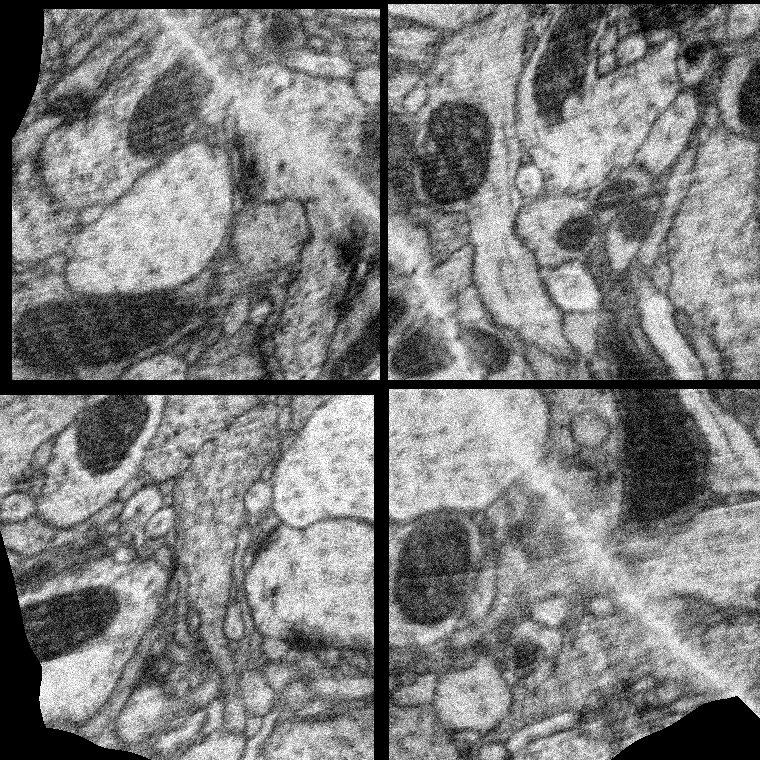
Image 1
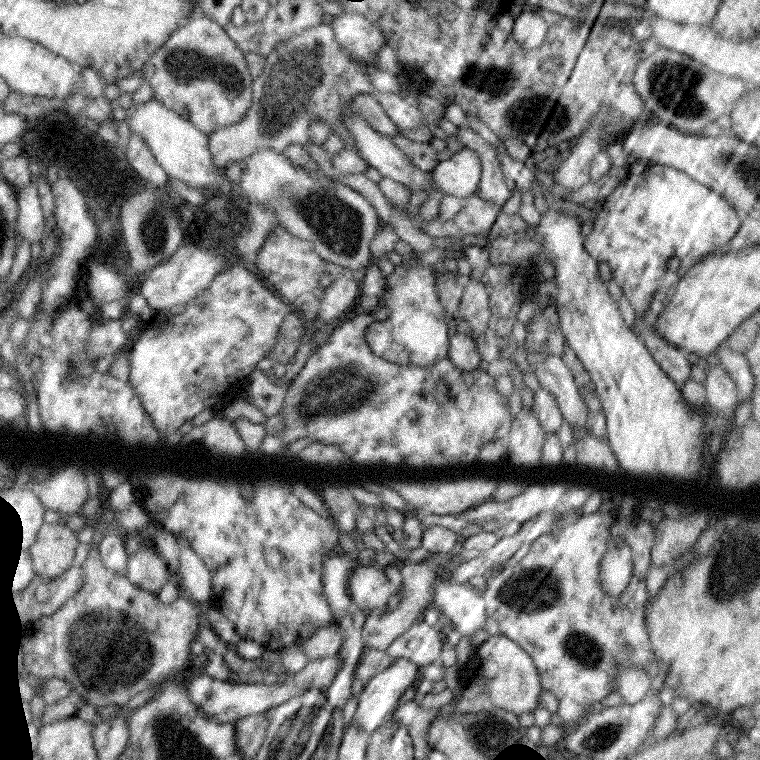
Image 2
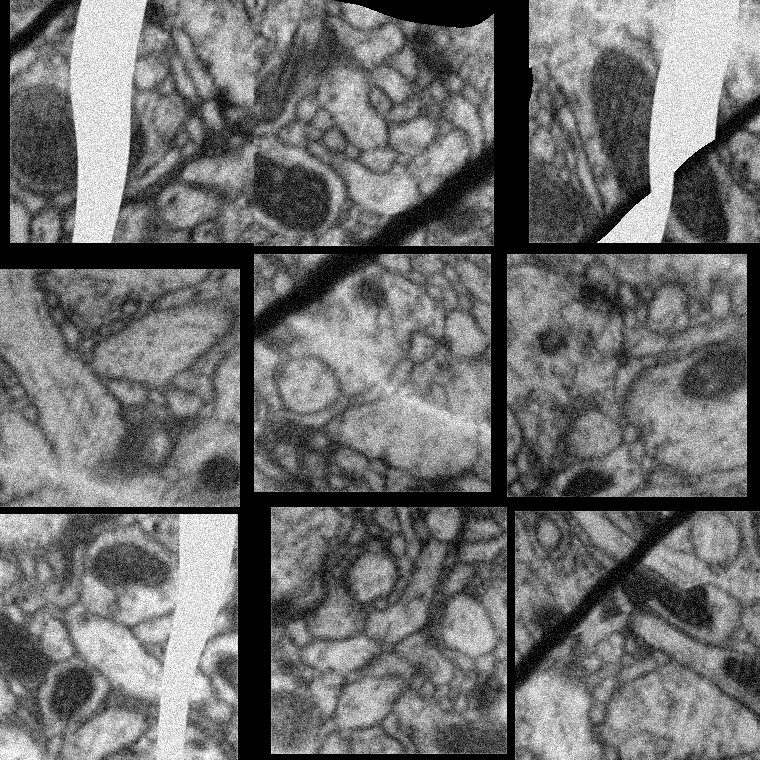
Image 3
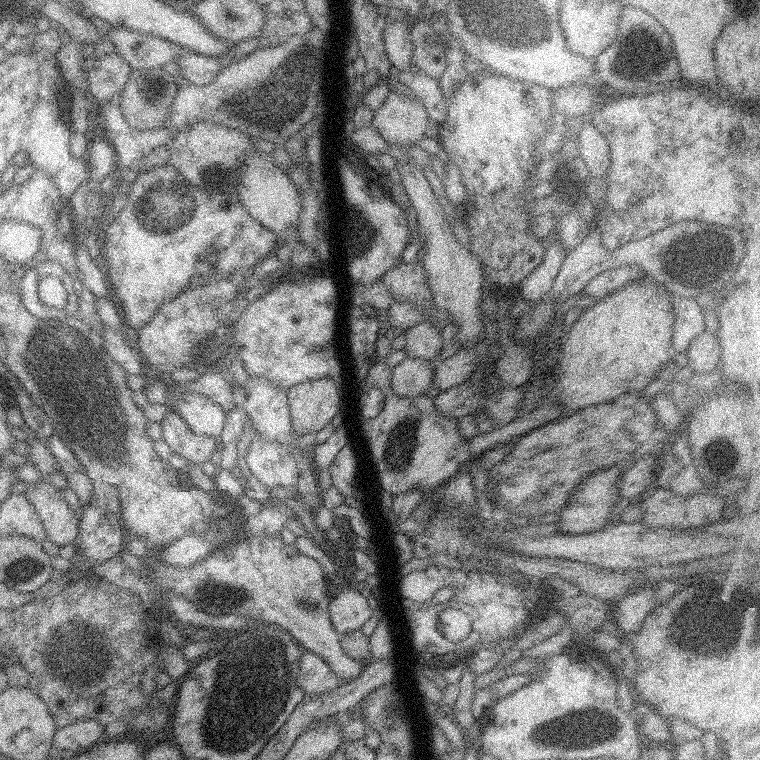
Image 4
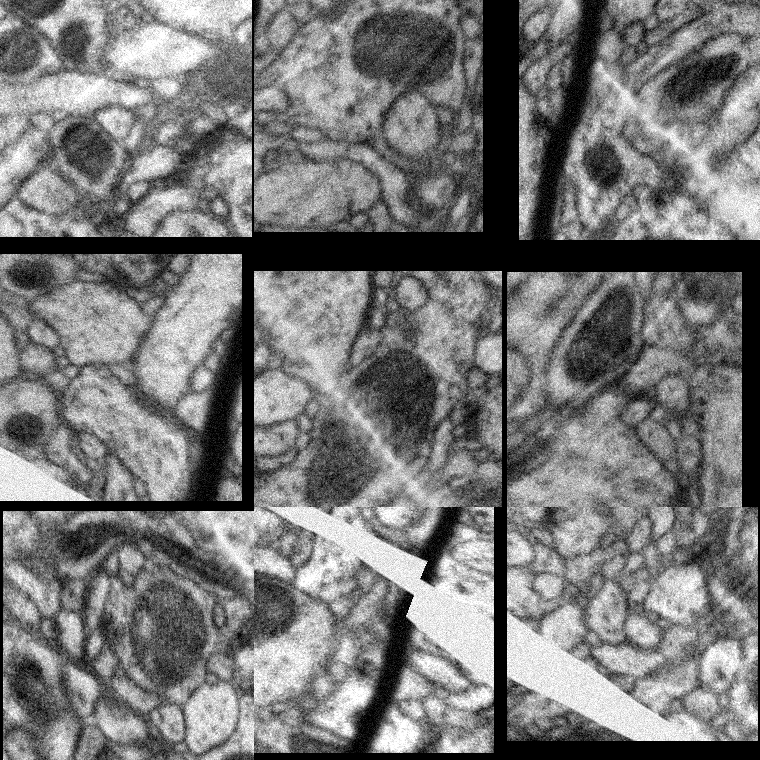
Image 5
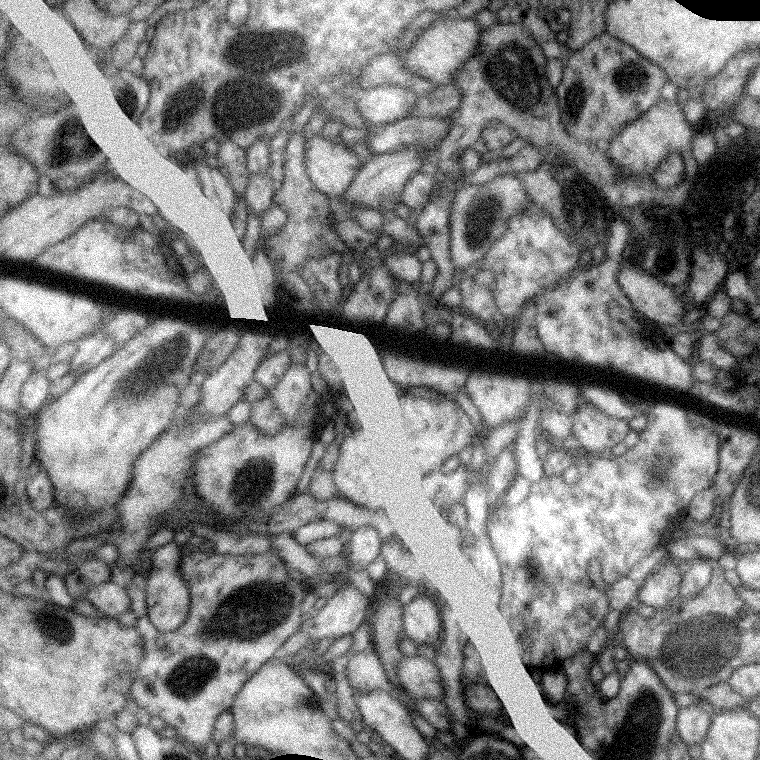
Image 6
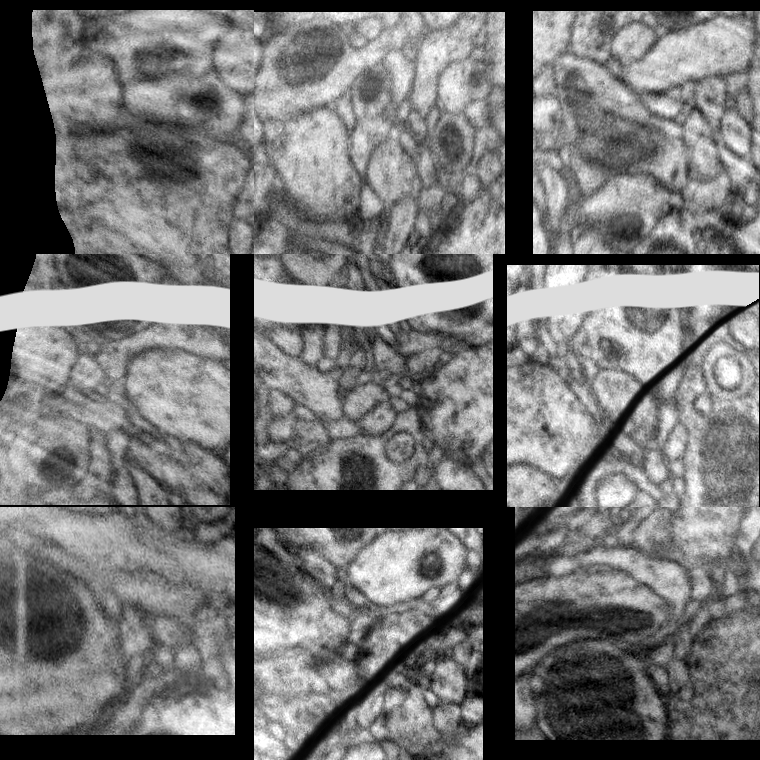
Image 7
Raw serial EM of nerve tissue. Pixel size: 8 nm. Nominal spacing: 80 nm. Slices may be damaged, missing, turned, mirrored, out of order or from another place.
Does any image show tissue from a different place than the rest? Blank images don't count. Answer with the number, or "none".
1

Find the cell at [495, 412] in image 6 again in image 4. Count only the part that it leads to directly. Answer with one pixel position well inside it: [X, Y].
[312, 405]

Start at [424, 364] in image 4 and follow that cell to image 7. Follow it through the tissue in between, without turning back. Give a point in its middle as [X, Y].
[376, 423]

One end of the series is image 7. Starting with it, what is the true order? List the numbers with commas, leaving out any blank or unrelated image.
7, 4, 5, 3, 2, 6

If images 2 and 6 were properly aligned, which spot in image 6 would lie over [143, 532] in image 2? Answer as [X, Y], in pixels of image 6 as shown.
[666, 558]

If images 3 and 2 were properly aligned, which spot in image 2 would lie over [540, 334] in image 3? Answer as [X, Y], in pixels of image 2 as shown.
[573, 583]

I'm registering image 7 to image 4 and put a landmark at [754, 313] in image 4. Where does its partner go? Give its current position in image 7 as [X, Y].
[43, 345]

